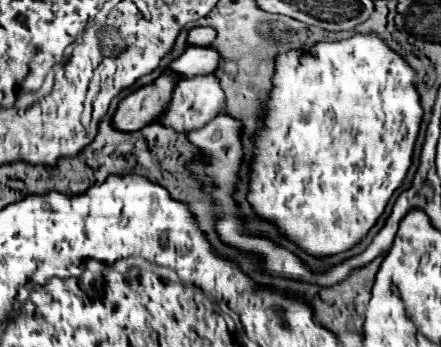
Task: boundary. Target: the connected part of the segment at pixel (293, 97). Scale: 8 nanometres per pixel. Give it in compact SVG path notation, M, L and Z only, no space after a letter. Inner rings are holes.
M356 34L342 42L318 42L308 52L288 52L288 54L276 56L274 88L268 100L268 110L264 114L264 128L256 132L256 152L254 152L254 162L252 162L248 200L254 206L258 216L274 222L280 228L280 232L284 232L292 242L296 242L298 246L302 246L306 252L314 256L330 256L330 254L352 248L374 226L374 222L384 212L386 202L390 200L394 190L402 186L404 182L404 176L410 168L420 120L422 120L422 106L418 100L418 92L414 88L416 72L402 60L404 58L394 54L384 42L378 40L376 34L366 34L366 36Z

